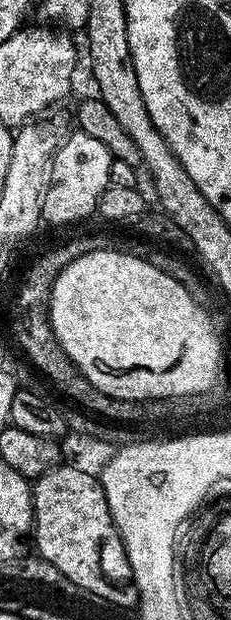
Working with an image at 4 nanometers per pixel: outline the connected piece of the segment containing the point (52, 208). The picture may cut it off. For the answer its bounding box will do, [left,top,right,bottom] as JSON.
[43,129,111,223]

